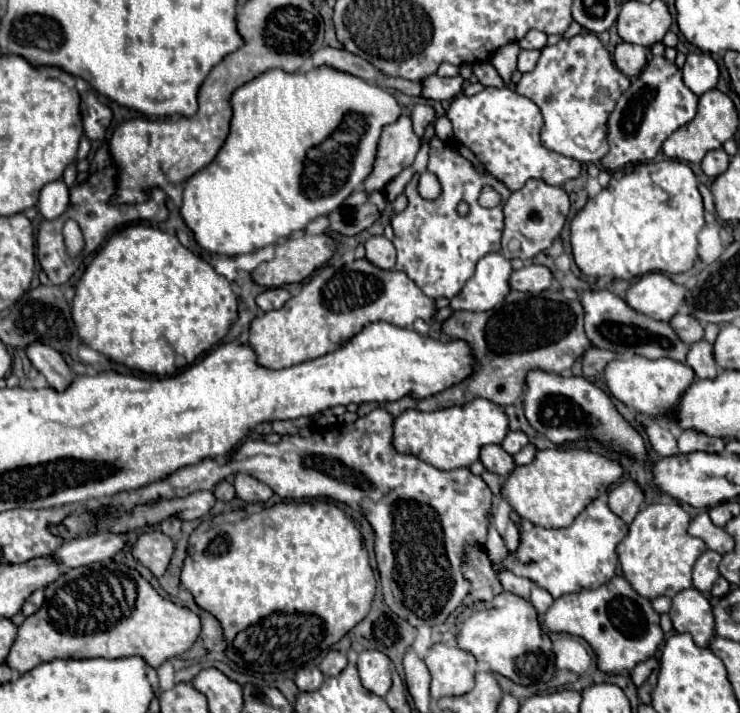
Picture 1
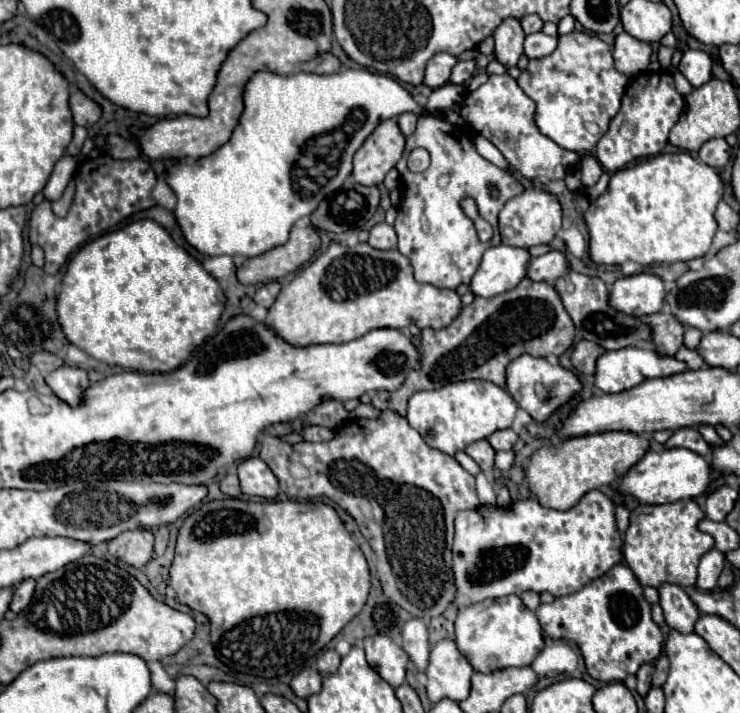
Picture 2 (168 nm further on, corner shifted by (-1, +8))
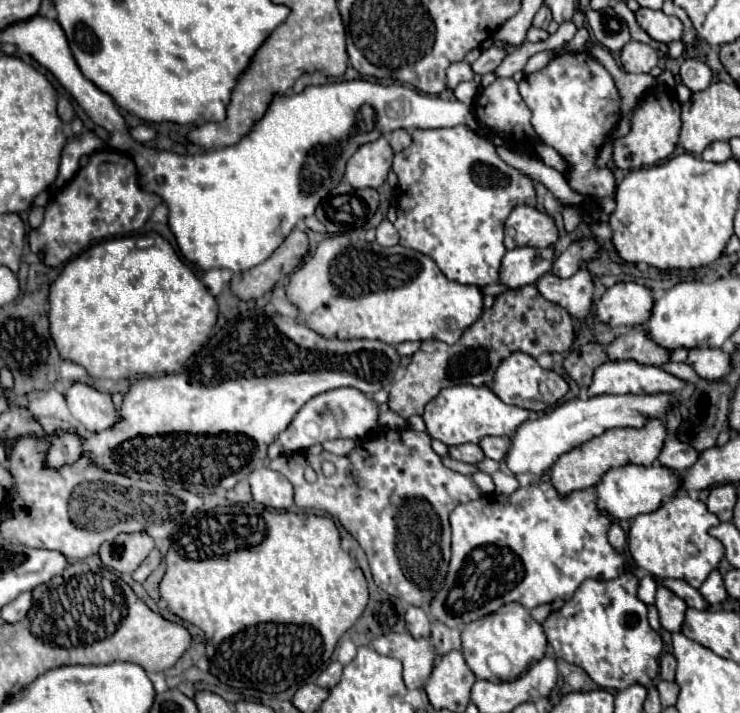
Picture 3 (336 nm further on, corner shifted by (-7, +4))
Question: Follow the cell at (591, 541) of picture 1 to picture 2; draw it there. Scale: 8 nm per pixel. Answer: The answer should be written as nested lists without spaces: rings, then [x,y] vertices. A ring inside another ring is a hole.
[[[589,491],[579,503],[567,511],[555,511],[543,507],[535,497],[513,501],[509,507],[479,505],[475,509],[459,511],[455,517],[455,541],[453,541],[453,575],[455,575],[455,605],[473,605],[485,599],[521,595],[525,591],[551,593],[563,597],[579,591],[583,585],[607,573],[615,563],[623,559],[621,537],[615,525],[615,505],[601,493]]]

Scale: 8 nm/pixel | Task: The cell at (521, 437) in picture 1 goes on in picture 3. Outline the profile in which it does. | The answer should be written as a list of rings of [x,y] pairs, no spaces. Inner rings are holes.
[[[485,437],[479,445],[481,445],[485,457],[491,457],[495,461],[503,461],[509,453],[511,441],[507,437]]]

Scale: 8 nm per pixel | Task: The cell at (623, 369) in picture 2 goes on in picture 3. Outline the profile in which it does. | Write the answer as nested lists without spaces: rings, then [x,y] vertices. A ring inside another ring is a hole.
[[[605,361],[595,369],[589,395],[621,395],[621,393],[653,393],[685,389],[685,381],[667,373],[655,365],[643,365],[637,361]]]

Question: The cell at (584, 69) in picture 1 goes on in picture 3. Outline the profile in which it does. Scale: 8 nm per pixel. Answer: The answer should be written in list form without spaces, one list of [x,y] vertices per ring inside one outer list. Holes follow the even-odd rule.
[[[585,51],[561,53],[541,71],[525,75],[519,93],[533,111],[531,125],[537,137],[567,159],[569,171],[565,176],[570,187],[583,195],[614,196],[613,171],[597,168],[595,163],[601,145],[619,121],[619,93],[609,71]]]

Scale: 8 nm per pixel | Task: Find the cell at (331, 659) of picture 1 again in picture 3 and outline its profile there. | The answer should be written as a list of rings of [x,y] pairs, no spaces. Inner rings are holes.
[[[331,661],[331,665],[317,677],[317,685],[325,687],[325,689],[331,689],[333,685],[339,683],[341,671],[343,671],[343,665],[339,661]]]

